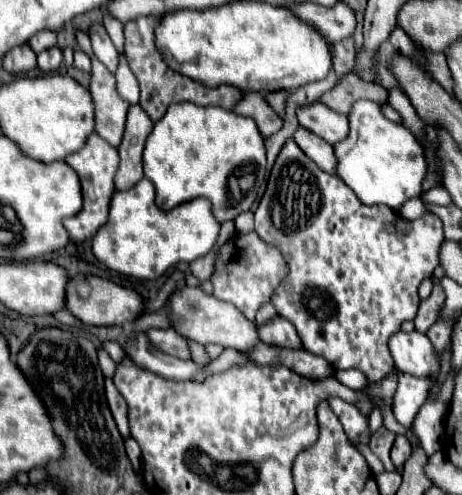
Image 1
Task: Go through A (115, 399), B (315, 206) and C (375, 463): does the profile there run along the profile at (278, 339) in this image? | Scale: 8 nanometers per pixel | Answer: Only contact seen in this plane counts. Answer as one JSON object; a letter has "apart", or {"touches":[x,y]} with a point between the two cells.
{"A":"apart","B":{"touches":[294,326]},"C":"apart"}

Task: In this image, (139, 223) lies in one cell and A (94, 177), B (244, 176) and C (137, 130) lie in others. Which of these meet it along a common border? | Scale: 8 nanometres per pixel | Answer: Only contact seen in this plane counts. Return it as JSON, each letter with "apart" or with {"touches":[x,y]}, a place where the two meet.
{"A":{"touches":[107,216]},"B":{"touches":[181,202]},"C":{"touches":[130,187]}}

